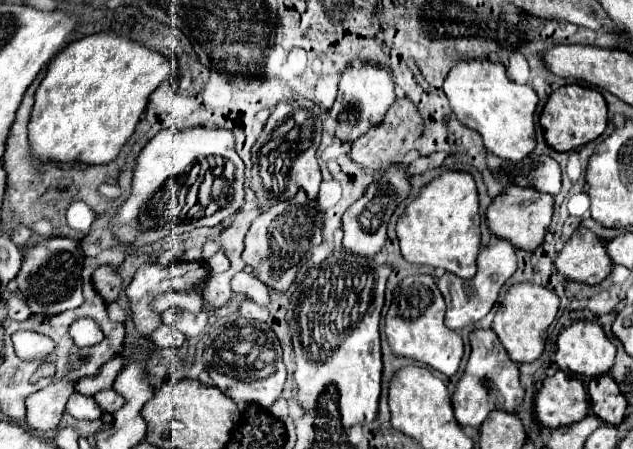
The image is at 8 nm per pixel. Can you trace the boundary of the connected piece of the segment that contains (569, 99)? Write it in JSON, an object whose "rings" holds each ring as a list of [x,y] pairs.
{"rings":[[[563,85],[549,95],[547,105],[539,117],[539,123],[545,129],[545,139],[549,147],[553,147],[555,151],[571,151],[571,149],[591,143],[605,131],[607,101],[595,89],[581,87],[581,85]]]}

